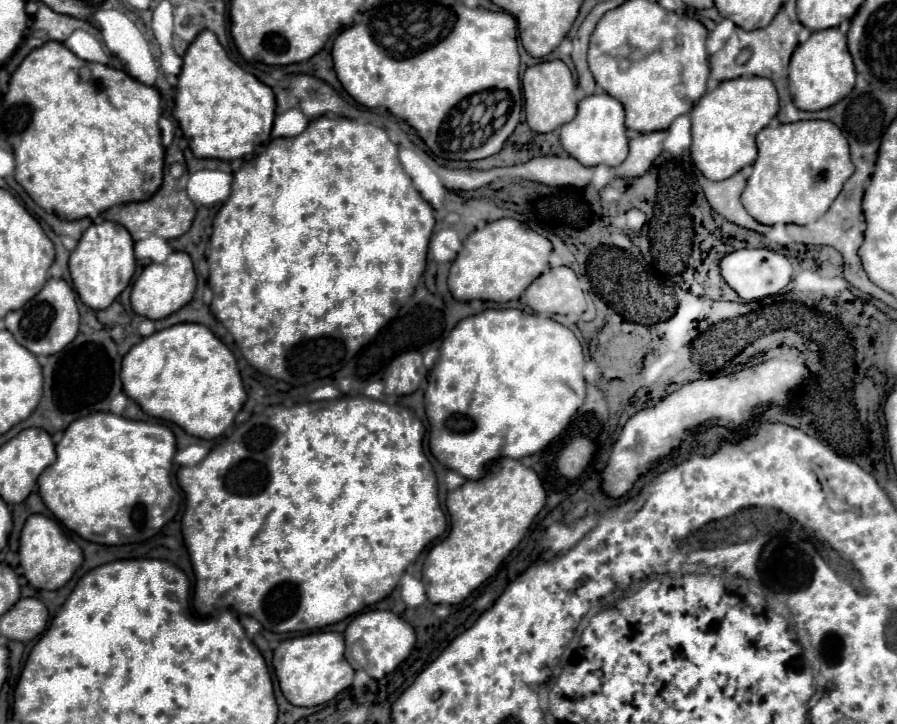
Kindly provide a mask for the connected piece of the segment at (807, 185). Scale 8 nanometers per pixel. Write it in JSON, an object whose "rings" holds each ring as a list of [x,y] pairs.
{"rings":[[[826,120],[766,126],[758,132],[756,142],[758,158],[740,200],[760,224],[808,224],[818,220],[854,172],[844,134],[836,124]]]}

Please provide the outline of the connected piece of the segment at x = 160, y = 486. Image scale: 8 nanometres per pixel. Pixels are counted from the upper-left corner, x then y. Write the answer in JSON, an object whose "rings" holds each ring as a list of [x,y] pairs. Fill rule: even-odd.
{"rings":[[[112,412],[88,414],[74,420],[64,430],[62,440],[56,444],[56,462],[38,478],[38,492],[46,508],[68,530],[76,532],[84,540],[106,546],[144,542],[156,536],[160,528],[176,514],[176,508],[172,506],[176,490],[170,482],[174,452],[176,440],[172,430],[158,422],[128,420]]]}

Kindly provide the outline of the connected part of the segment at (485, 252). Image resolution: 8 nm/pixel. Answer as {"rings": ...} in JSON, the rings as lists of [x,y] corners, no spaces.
{"rings":[[[502,218],[488,222],[474,230],[452,262],[448,274],[450,294],[460,302],[484,300],[484,302],[510,302],[518,300],[520,294],[548,268],[548,256],[552,252],[550,240],[530,230],[526,224],[514,218]]]}

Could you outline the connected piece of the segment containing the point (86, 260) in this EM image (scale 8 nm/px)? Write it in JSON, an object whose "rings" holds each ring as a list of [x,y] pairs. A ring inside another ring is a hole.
{"rings":[[[108,220],[100,224],[92,224],[78,240],[76,250],[70,254],[70,274],[74,288],[80,300],[92,310],[108,308],[114,302],[114,298],[128,286],[134,268],[136,268],[136,258],[134,258],[132,236],[124,226]]]}

